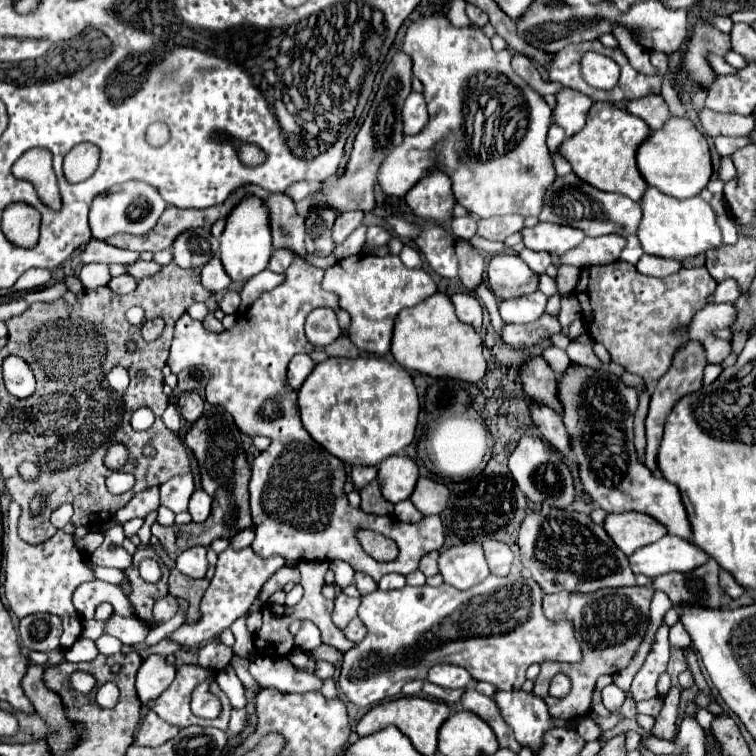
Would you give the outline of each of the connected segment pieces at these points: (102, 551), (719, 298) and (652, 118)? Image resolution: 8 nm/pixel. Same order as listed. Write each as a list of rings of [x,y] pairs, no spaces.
[[[114,526],[106,532],[104,544],[90,554],[90,560],[98,566],[110,566],[110,568],[120,568],[128,570],[132,566],[132,554],[128,554],[122,546],[124,532],[122,526]]]
[[[726,280],[726,282],[720,282],[716,292],[712,296],[708,296],[708,302],[710,304],[720,304],[720,302],[734,302],[738,298],[740,290],[738,290],[738,284],[734,280]]]
[[[652,94],[652,96],[644,96],[640,100],[630,100],[626,104],[626,110],[638,118],[642,118],[650,130],[658,130],[668,118],[668,106],[664,102],[664,98],[660,94]]]

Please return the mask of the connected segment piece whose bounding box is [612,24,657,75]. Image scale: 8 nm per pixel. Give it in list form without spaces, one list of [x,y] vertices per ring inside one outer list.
[[[615,24],[612,34],[616,37],[620,49],[626,54],[630,65],[638,72],[646,75],[657,73],[656,68],[651,64],[649,52],[636,43],[629,31],[622,25]]]

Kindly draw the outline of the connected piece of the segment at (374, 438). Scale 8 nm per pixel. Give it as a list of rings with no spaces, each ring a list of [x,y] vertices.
[[[358,356],[358,358],[328,358],[316,364],[314,370],[304,380],[302,388],[298,390],[298,408],[302,424],[308,430],[308,434],[332,456],[340,458],[348,466],[354,464],[378,466],[384,458],[398,454],[412,442],[420,402],[412,376],[408,374],[406,368],[398,368],[374,356]]]

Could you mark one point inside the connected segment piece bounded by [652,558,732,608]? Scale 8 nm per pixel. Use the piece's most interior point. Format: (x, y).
(700, 586)

